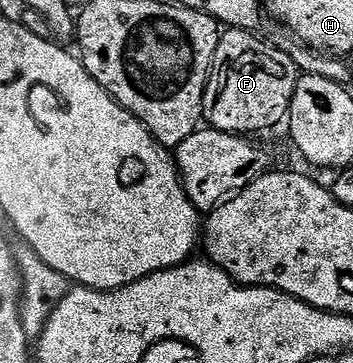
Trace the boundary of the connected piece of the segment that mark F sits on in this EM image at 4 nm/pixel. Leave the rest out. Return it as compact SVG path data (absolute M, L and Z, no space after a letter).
M227 29L220 34L217 53L213 53L211 72L207 78L207 88L203 94L203 119L208 128L216 131L229 131L233 135L250 136L251 131L267 131L288 118L293 101L295 86L300 70L291 60L286 50L278 51L259 40L258 34L249 31Z

